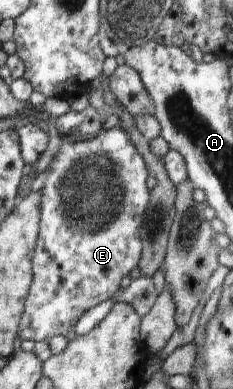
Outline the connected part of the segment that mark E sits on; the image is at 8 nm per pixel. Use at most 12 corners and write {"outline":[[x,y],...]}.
{"outline":[[61,137],[18,334],[67,336],[137,266],[152,174]]}

